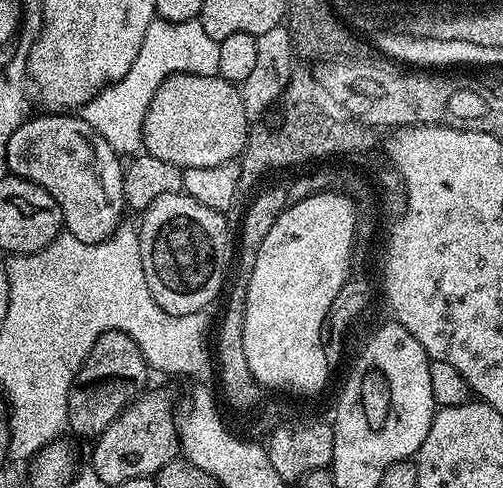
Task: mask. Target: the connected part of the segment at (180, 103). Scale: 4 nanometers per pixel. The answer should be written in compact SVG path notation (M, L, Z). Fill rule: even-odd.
M178 72L176 76L171 76L165 82L161 82L161 86L157 90L157 94L153 94L153 102L149 102L147 113L145 114L145 122L143 123L143 148L146 155L153 158L161 158L161 162L169 162L178 168L192 168L193 166L221 166L221 162L229 162L236 158L242 157L247 147L247 133L249 131L249 117L245 110L245 102L243 101L243 93L236 85L229 80L224 80L222 76L216 74L214 76L202 76L201 74L189 74L188 72Z

